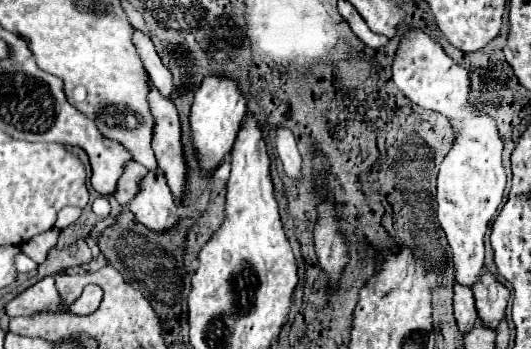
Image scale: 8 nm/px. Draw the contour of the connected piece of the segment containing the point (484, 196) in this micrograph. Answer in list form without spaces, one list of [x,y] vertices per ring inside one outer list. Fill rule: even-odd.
[[[411,28],[401,38],[393,62],[393,82],[411,102],[445,114],[451,118],[455,130],[461,128],[461,136],[455,138],[455,146],[439,168],[437,218],[453,252],[455,282],[473,288],[483,274],[483,238],[487,224],[495,216],[505,192],[505,170],[501,164],[503,142],[495,120],[471,108],[467,70],[455,64],[425,32]]]

